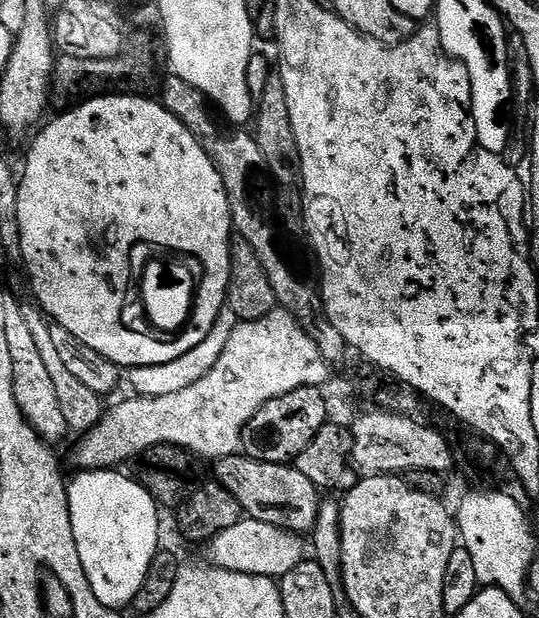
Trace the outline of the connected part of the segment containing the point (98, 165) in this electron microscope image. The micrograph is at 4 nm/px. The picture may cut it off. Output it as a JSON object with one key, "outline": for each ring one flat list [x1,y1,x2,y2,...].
{"outline":[[131,94,94,96,88,102,80,103,74,106,73,109,58,113,56,116,58,118,54,122,46,121,40,127,39,133,41,135,34,140,33,147,29,150,29,159,25,162,25,175,21,174,19,178,18,222,19,232,21,233,21,258,23,259,23,263,25,262,26,272,29,273,29,282,33,285,33,294,37,297,35,299,36,305,54,323,67,328,67,331,71,332,71,335,75,336,79,342,82,342,88,348,94,349,99,356,105,357,107,361,113,362,117,367,132,368,135,366,150,366,151,364,167,364,171,360,179,360,179,356,183,356,183,352,191,352,191,348,195,348,195,344,203,344,203,340,207,340,207,332,211,332,211,328,215,328,215,320,222,308,226,306,226,294,232,276,232,248,230,243,235,237,233,213,229,207,229,197,225,191,221,174,217,170,217,165,209,159,209,153,201,147,196,136,168,108,162,106,160,101,154,100,149,96,134,96]]}

